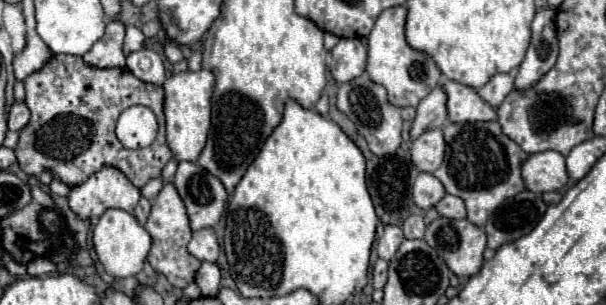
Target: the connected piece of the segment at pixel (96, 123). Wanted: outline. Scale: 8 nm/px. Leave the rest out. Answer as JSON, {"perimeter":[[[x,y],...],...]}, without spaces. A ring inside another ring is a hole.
{"perimeter":[[[56,54],[42,70],[30,74],[24,84],[26,106],[30,108],[32,116],[28,126],[20,130],[16,158],[28,176],[40,176],[42,170],[50,170],[52,176],[60,180],[60,166],[70,166],[80,172],[80,178],[68,182],[70,186],[76,186],[98,172],[102,164],[112,164],[114,168],[122,170],[136,188],[142,188],[148,180],[158,178],[164,164],[172,158],[164,136],[164,90],[162,86],[142,82],[128,68],[102,70],[86,66],[80,56]],[[134,104],[156,110],[160,126],[156,142],[142,150],[126,150],[114,134],[118,116],[124,112],[124,108]]]}

